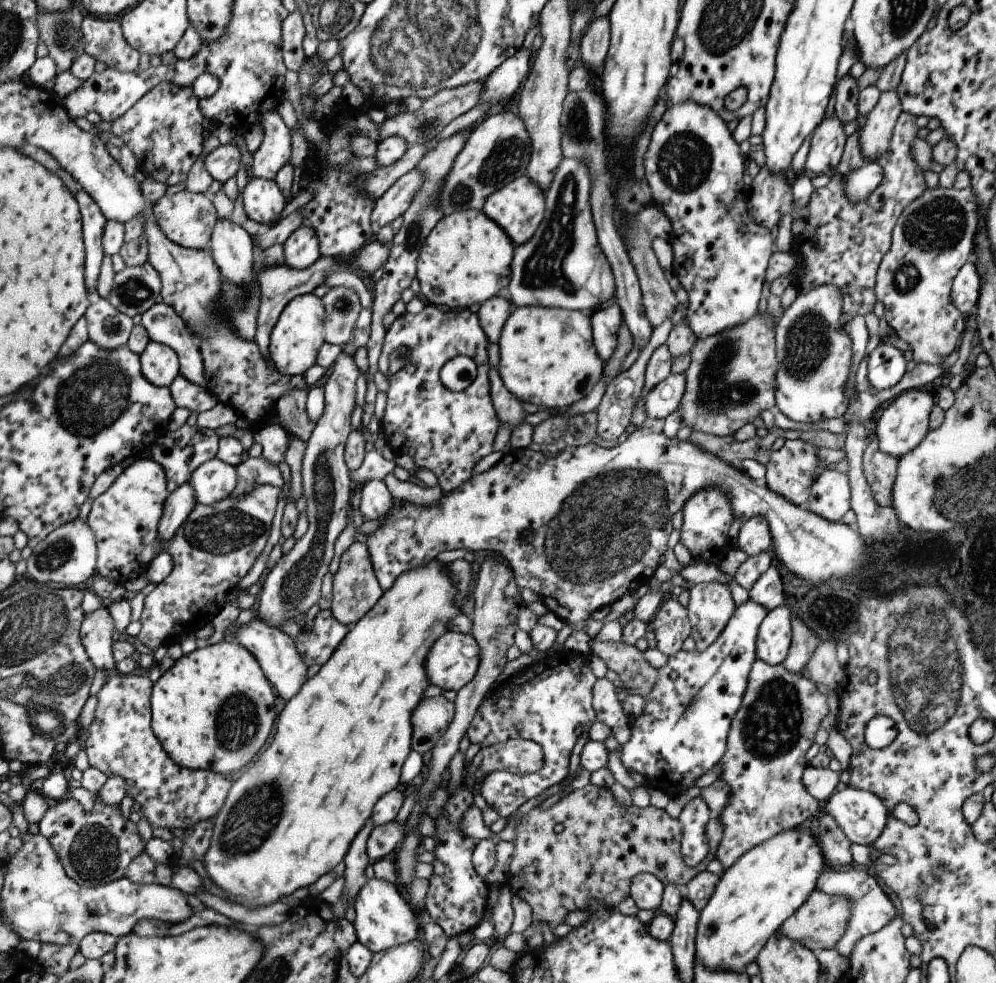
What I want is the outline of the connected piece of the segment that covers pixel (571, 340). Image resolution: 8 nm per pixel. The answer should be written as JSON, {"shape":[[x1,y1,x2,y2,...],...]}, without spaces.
{"shape":[[518,307,514,308,512,314,508,317,508,320,503,326,501,337,498,342,500,350,500,363,498,366,498,372,501,374,501,378,506,385,506,388,516,397,520,402,529,402,530,404,536,404,540,409,556,408,570,408,576,401,582,400,585,396,590,394,590,391,600,382,603,376,604,362,601,356,597,353,594,341,591,325,590,313,577,310,566,310,558,307]]}

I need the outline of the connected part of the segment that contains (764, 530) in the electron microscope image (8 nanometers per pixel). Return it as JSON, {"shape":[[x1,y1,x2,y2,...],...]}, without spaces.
{"shape":[[756,515,745,520,740,526,737,543,738,548,749,557,768,550,772,544,772,535,766,518]]}

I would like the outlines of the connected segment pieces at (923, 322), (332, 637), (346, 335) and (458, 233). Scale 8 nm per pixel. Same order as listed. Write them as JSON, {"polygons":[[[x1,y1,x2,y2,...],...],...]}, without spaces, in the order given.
{"polygons":[[[938,185,938,188,927,188,920,197,915,198,908,206,902,211,902,214,897,218,895,227,892,231,891,245,883,256,877,275,875,278,875,295,877,300,880,300,885,308,885,318,887,323,893,328,893,331,904,341,909,344,909,348,913,354,913,360,917,363,928,363,929,365,940,365,940,363,954,350,958,350,960,340,966,330,967,318,954,306,951,299,952,281,956,278,958,271,969,260,973,252,973,240,979,225,979,206,971,187,958,190,954,187,944,188]],[[331,609,320,611,312,630,303,630,294,641,295,647,308,666,321,666,332,656,336,647,344,640,351,626,345,627,331,613]],[[346,287,331,288,322,298,326,314,324,321,324,336,326,342,343,348,346,341,352,338,352,330,363,309,358,295]],[[466,210,442,217,430,231,417,258,420,295,448,310,482,304,510,284,515,246,501,226,483,211]]]}

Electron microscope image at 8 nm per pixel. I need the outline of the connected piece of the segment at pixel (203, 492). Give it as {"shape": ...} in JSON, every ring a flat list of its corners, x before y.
{"shape":[[219,458,203,462,192,474,197,503,211,505,232,494,238,480,237,466]]}

